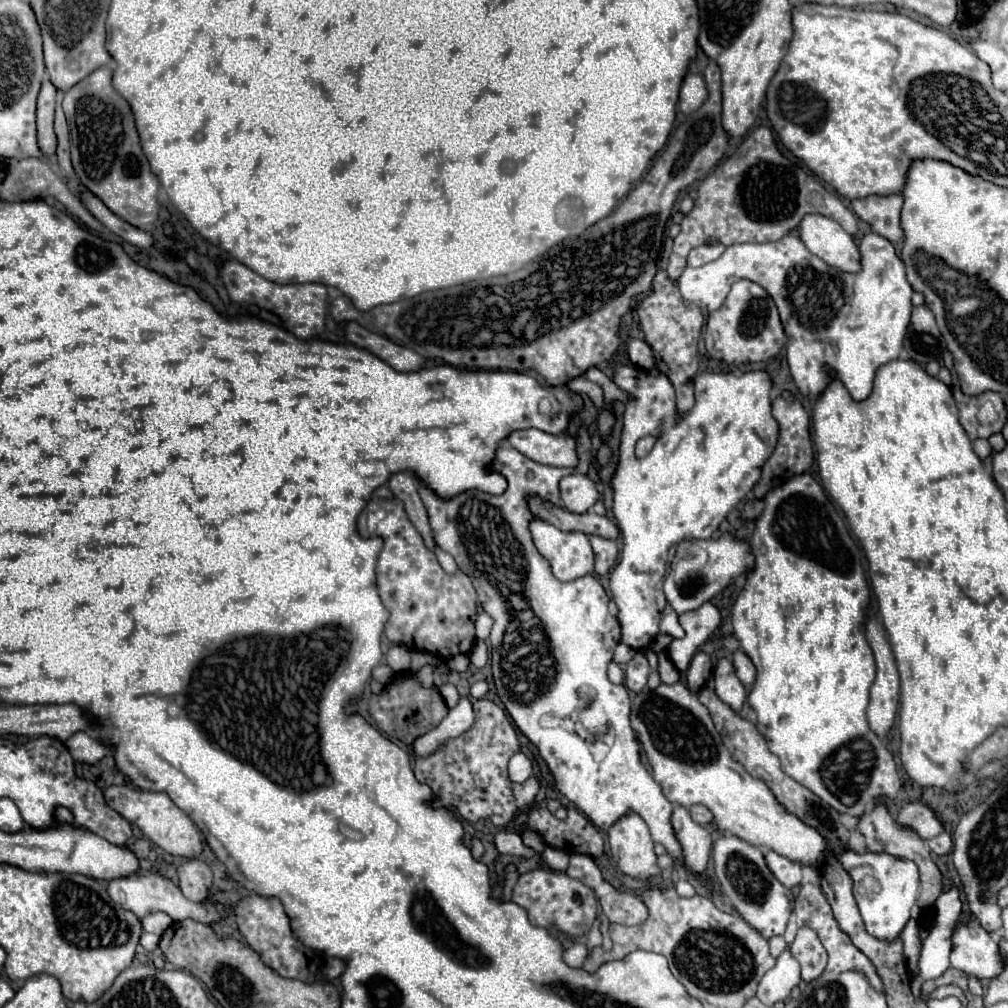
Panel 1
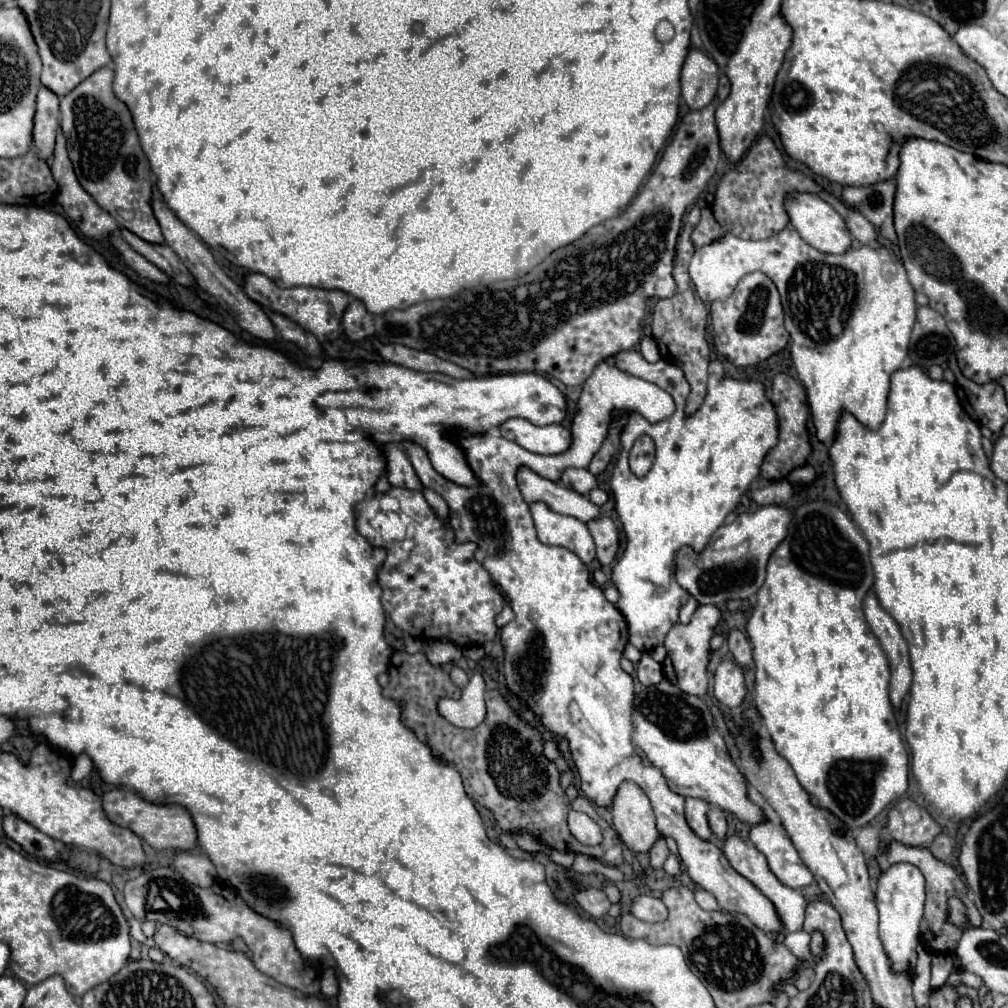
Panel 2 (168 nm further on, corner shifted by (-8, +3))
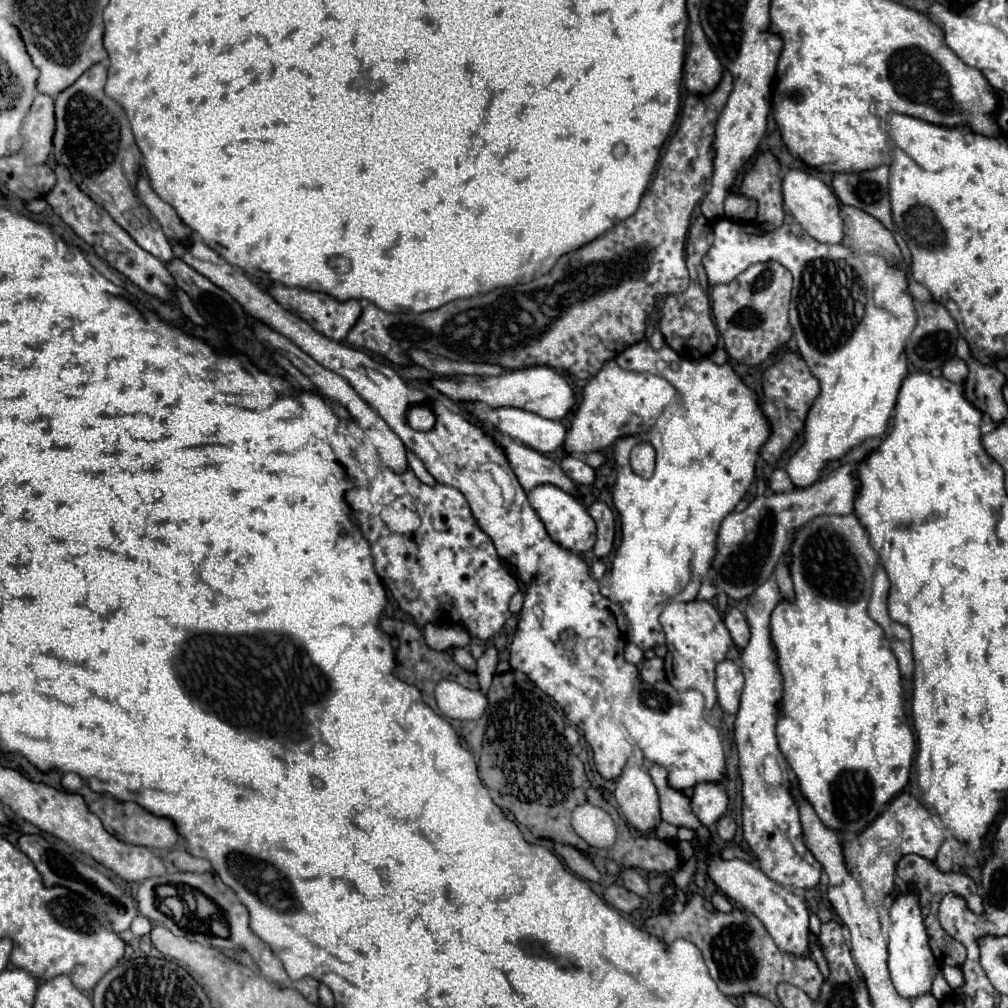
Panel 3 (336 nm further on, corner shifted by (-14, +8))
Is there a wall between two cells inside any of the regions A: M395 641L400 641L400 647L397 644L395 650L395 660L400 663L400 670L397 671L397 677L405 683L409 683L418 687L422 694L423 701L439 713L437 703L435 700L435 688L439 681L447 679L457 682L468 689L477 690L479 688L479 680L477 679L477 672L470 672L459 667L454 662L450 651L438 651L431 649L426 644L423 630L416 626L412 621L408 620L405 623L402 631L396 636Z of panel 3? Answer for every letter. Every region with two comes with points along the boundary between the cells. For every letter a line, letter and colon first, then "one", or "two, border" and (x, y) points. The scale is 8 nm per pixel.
A: one

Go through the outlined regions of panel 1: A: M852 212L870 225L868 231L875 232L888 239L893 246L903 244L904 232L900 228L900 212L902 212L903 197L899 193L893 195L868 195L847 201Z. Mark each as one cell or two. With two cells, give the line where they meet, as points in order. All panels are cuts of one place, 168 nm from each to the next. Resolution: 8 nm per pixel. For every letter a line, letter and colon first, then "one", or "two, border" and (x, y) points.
A: one

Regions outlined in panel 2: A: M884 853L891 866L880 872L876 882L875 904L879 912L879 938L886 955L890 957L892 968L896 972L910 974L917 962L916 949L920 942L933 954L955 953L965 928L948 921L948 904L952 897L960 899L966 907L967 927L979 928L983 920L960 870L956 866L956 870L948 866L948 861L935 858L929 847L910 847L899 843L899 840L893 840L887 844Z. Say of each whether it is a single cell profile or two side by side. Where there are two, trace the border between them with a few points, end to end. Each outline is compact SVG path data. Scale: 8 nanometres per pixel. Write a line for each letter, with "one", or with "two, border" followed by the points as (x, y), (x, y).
A: two, border (890, 864), (912, 863), (921, 872), (925, 893), (923, 912), (918, 924), (921, 941)

